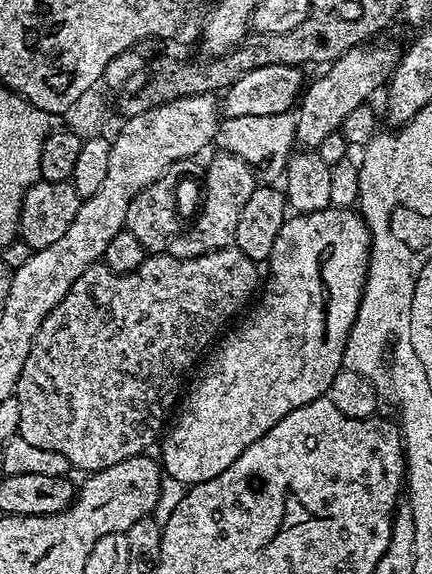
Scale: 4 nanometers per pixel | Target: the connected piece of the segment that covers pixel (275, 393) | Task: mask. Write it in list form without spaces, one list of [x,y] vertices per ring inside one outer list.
[[[329,208],[319,210],[318,212],[310,212],[309,214],[293,213],[291,216],[285,217],[282,228],[274,240],[274,246],[270,252],[270,256],[266,260],[266,267],[268,266],[269,272],[272,273],[272,279],[270,279],[265,286],[263,283],[262,293],[259,295],[259,298],[261,297],[260,303],[258,303],[258,298],[255,305],[219,339],[218,345],[207,355],[209,358],[205,360],[204,367],[202,367],[202,362],[199,369],[195,371],[195,374],[197,373],[196,379],[194,379],[194,374],[191,381],[187,383],[186,393],[183,395],[182,401],[175,411],[175,414],[177,413],[176,419],[174,419],[174,414],[174,417],[171,419],[171,422],[173,421],[172,427],[170,427],[171,422],[167,427],[167,430],[169,429],[168,435],[166,435],[167,430],[163,435],[163,438],[165,437],[164,443],[162,443],[163,438],[159,443],[159,446],[161,445],[161,459],[159,458],[159,461],[162,463],[162,470],[165,475],[173,477],[174,480],[178,480],[183,484],[195,484],[210,480],[214,476],[221,474],[226,468],[230,468],[230,464],[234,464],[234,460],[240,453],[250,444],[254,444],[254,440],[258,440],[270,428],[274,428],[274,424],[278,424],[278,420],[282,420],[282,416],[294,412],[294,408],[302,408],[306,404],[310,404],[315,398],[323,398],[327,395],[334,376],[344,365],[344,349],[348,343],[348,334],[352,331],[354,320],[361,317],[360,301],[364,295],[364,285],[368,279],[368,255],[370,253],[370,235],[368,233],[368,226],[364,223],[363,217],[352,208],[340,208],[344,210],[336,209],[337,208]]]

